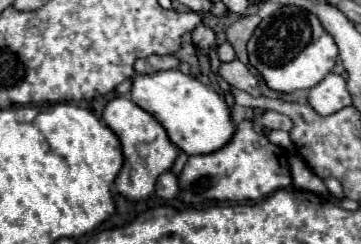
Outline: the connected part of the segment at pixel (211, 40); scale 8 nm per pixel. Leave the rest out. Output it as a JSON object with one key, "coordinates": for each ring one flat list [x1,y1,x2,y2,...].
{"coordinates":[[203,23,197,25,197,29,195,29,191,35,193,35,193,43,197,43,197,47,199,47,203,53,207,53,209,47,217,45,217,43,215,43,215,33,213,33,213,29,207,27,207,25,203,25]]}

